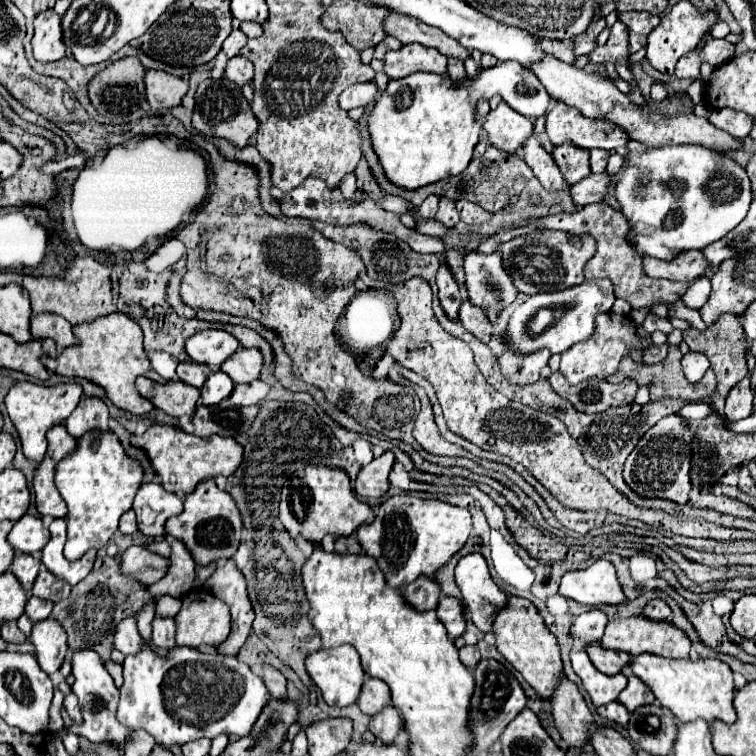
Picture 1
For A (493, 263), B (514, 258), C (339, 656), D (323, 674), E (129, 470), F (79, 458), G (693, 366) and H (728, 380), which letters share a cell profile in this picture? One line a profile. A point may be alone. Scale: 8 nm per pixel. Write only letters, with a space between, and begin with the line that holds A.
A
B
C D
E F
G
H

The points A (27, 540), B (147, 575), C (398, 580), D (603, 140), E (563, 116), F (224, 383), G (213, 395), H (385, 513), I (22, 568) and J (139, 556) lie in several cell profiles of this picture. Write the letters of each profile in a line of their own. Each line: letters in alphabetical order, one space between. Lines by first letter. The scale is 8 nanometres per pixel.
A
B J
C H
D E
F G
I

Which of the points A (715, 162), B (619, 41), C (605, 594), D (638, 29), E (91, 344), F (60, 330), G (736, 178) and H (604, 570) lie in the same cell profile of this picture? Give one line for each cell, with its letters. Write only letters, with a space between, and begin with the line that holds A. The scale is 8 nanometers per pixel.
A G
B
C H
D
E
F

